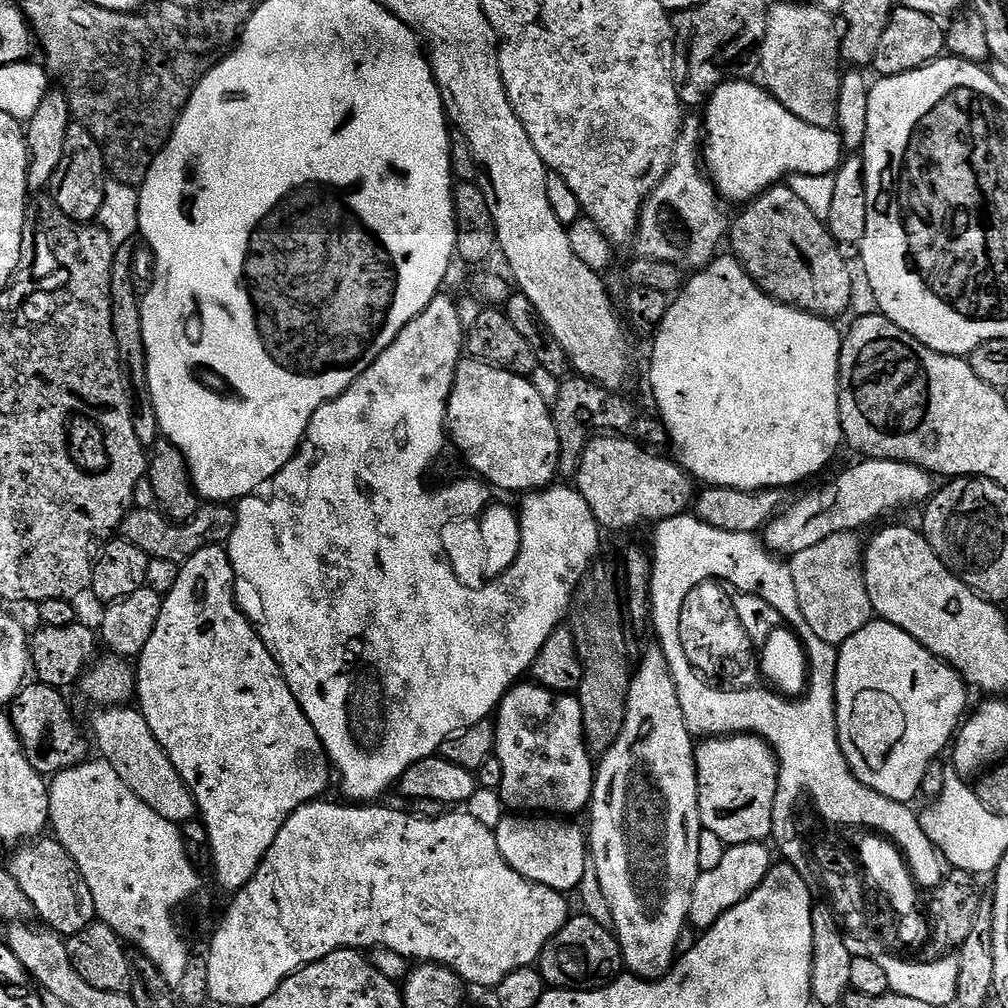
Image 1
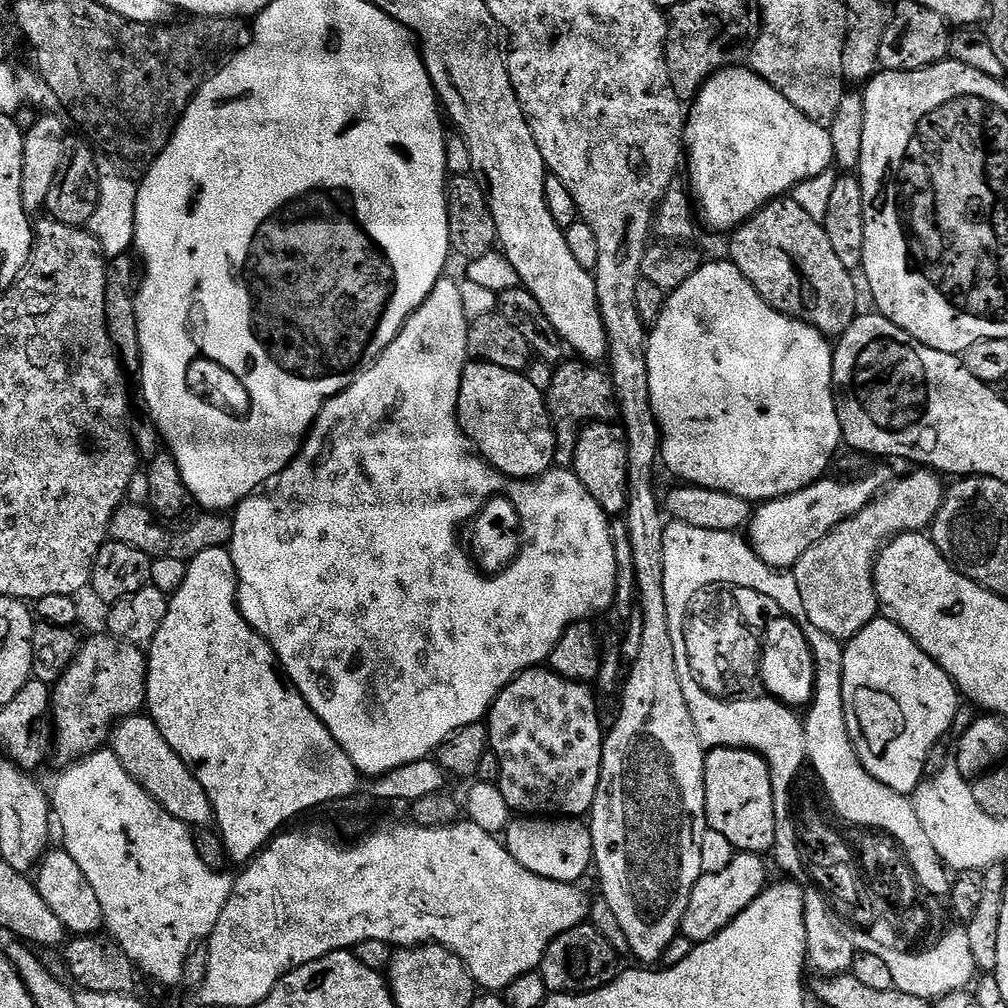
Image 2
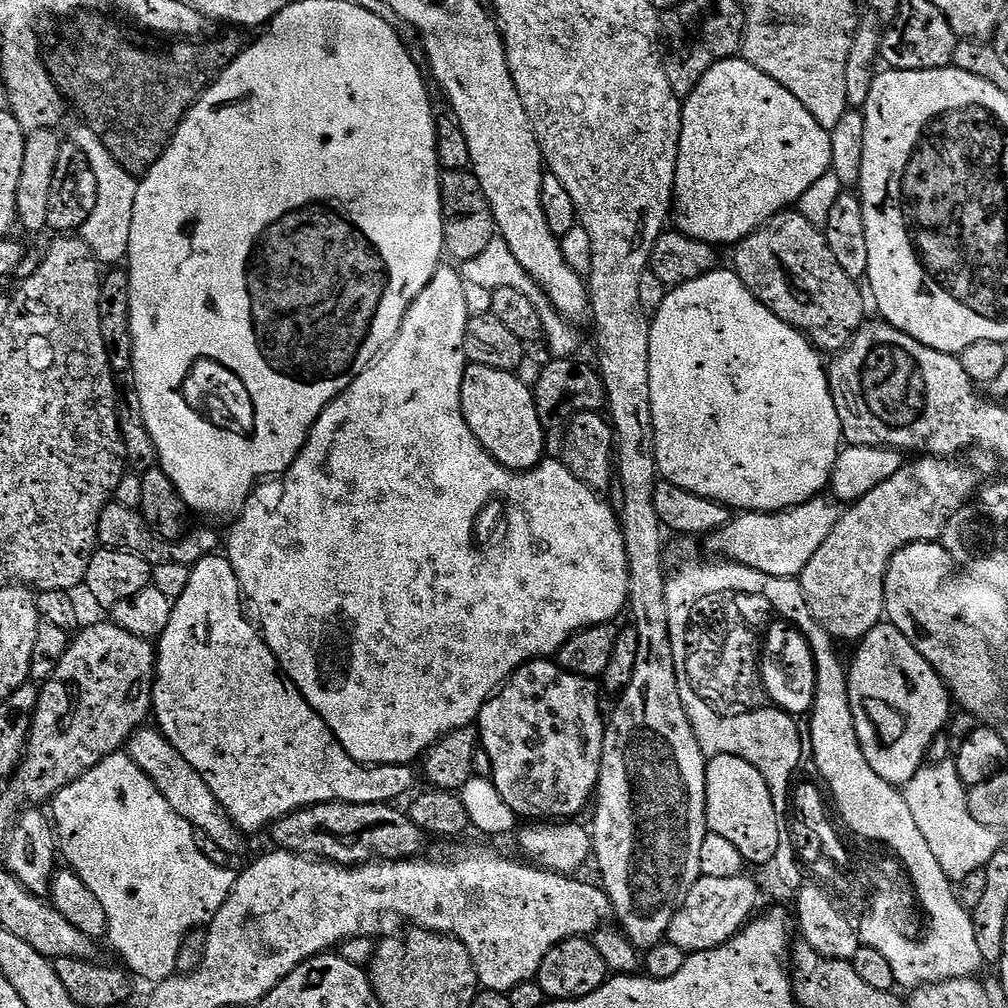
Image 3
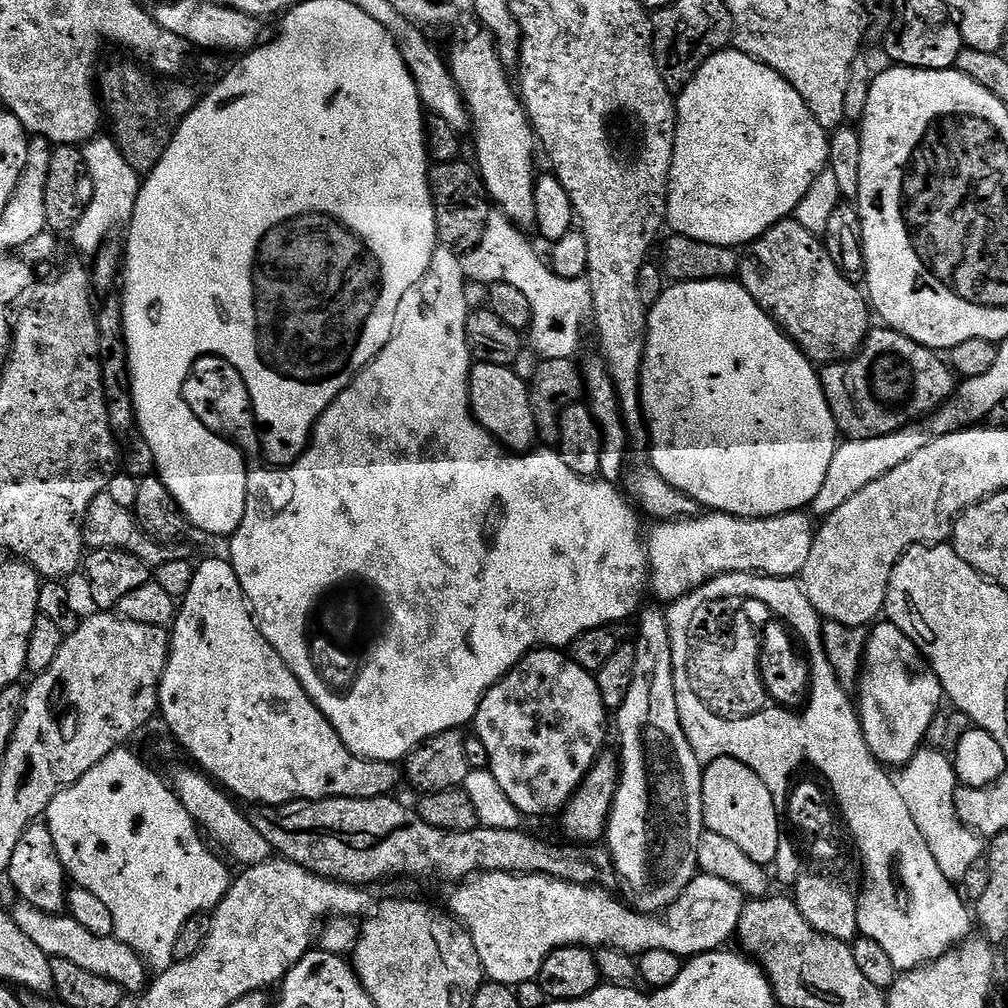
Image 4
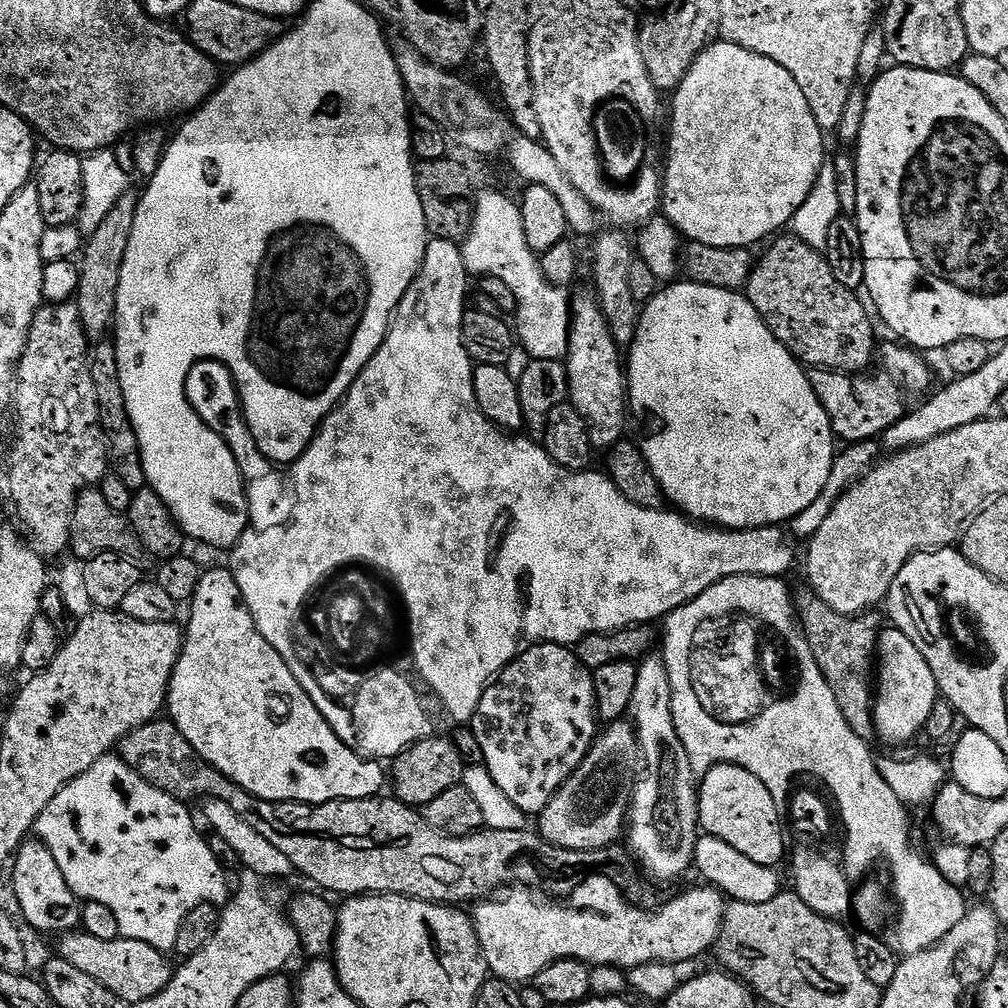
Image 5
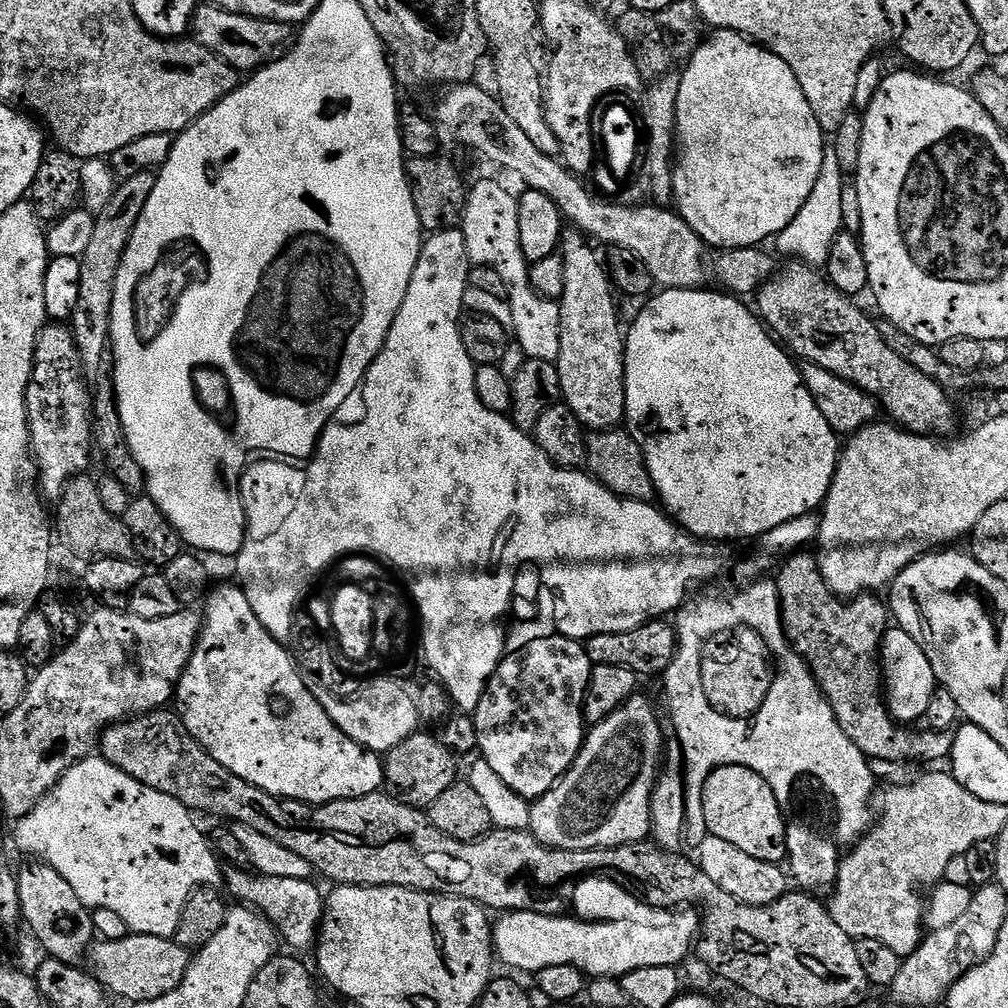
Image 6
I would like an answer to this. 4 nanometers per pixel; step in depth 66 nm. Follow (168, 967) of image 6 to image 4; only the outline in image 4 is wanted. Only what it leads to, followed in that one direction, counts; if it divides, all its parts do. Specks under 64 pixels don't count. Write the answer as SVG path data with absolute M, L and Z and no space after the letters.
M23 902L17 905L16 909L14 907L11 909L11 916L18 930L22 930L22 934L26 934L26 938L30 938L30 942L34 942L38 950L42 950L50 958L53 956L66 958L66 962L74 962L74 966L79 966L81 970L90 970L90 974L98 974L98 978L114 982L123 988L125 993L140 994L145 991L150 980L148 965L133 948L116 939L115 935L95 936L90 934L90 930L85 930L80 923L74 922L70 915L51 916Z

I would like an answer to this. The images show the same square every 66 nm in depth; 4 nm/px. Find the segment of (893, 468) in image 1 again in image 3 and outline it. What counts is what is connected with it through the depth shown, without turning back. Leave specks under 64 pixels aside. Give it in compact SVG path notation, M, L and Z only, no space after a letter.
M813 498L781 512L740 512L733 515L725 528L711 534L712 548L720 555L717 557L734 564L745 564L750 570L758 570L774 578L799 578L802 570L806 570L806 562L814 558L818 546L822 546L842 515L839 503L824 499Z

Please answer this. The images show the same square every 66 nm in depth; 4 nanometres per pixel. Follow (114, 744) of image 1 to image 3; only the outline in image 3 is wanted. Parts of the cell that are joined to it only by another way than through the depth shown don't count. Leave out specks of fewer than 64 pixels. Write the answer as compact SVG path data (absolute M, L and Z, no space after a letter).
M142 726L133 732L126 745L126 751L136 765L151 778L157 786L159 793L170 803L174 812L182 817L193 829L202 829L204 832L228 852L231 856L238 856L246 846L247 837L236 826L225 808L214 797L210 786L206 785L202 776L174 749L159 729Z

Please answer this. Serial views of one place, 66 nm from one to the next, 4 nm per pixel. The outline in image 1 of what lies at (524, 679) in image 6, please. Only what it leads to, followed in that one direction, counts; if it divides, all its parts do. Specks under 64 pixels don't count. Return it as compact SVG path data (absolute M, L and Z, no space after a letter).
M517 682L512 685L512 689L508 691L500 700L500 706L494 713L494 723L496 726L496 750L494 755L498 758L498 762L502 762L502 786L499 794L500 800L505 809L511 810L516 814L547 814L552 818L572 818L575 812L580 812L589 807L592 803L592 781L594 779L594 756L589 752L588 744L584 740L584 727L582 726L582 706L580 705L579 695L569 694L566 692L555 692L549 688L542 687L541 684L535 682Z

